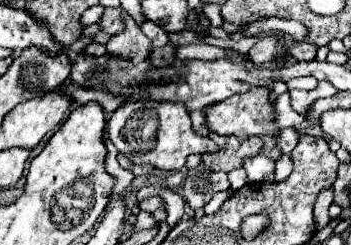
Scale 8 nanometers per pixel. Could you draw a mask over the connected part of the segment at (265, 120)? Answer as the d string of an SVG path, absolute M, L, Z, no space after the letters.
M255 87L253 91L245 93L245 95L233 95L229 99L225 99L223 103L205 107L205 117L207 117L207 127L209 131L215 131L219 135L235 135L237 139L245 141L251 135L269 135L273 139L277 139L279 129L275 125L275 111L269 103L269 91Z

